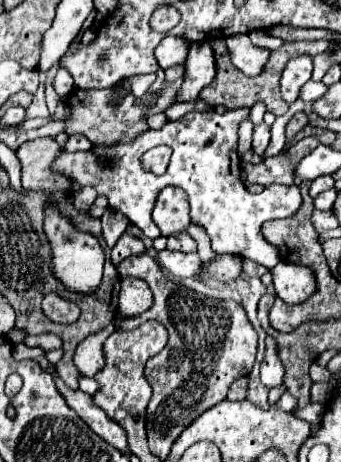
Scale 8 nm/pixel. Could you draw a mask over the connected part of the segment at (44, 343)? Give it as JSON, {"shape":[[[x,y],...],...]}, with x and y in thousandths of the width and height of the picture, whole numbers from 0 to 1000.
{"shape":[[[129,721],[129,725],[106,725],[106,729],[76,729],[70,734],[85,751],[100,751],[100,747],[117,749],[132,760],[173,755],[182,749],[182,736],[152,721]]]}

